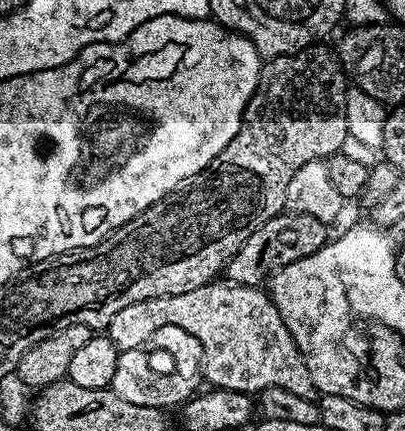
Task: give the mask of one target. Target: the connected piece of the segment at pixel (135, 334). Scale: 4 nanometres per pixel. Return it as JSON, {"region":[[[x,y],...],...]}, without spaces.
{"region":[[[213,282],[199,286],[195,290],[187,290],[187,294],[160,296],[143,302],[135,302],[125,309],[119,310],[115,318],[111,318],[107,335],[110,342],[120,351],[140,349],[142,343],[149,342],[155,330],[161,326],[179,326],[189,335],[194,335],[202,344],[200,371],[205,372],[206,385],[223,390],[239,390],[250,394],[259,394],[264,388],[279,386],[283,390],[291,390],[291,394],[299,394],[299,398],[317,400],[317,387],[311,382],[311,374],[305,365],[305,357],[291,338],[291,330],[283,322],[279,310],[273,304],[270,293],[260,287],[248,288],[232,282],[217,282],[217,348],[213,348]]]}

